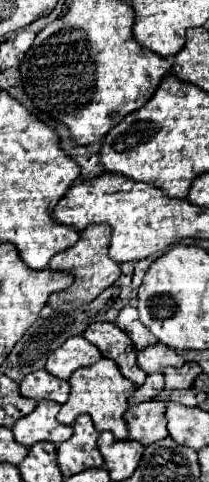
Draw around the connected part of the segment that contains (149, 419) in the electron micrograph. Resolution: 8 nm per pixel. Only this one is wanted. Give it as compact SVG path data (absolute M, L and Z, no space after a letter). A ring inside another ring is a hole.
M146 401L130 407L124 413L124 421L128 425L128 439L138 441L142 445L152 445L164 437L166 431L166 403Z

